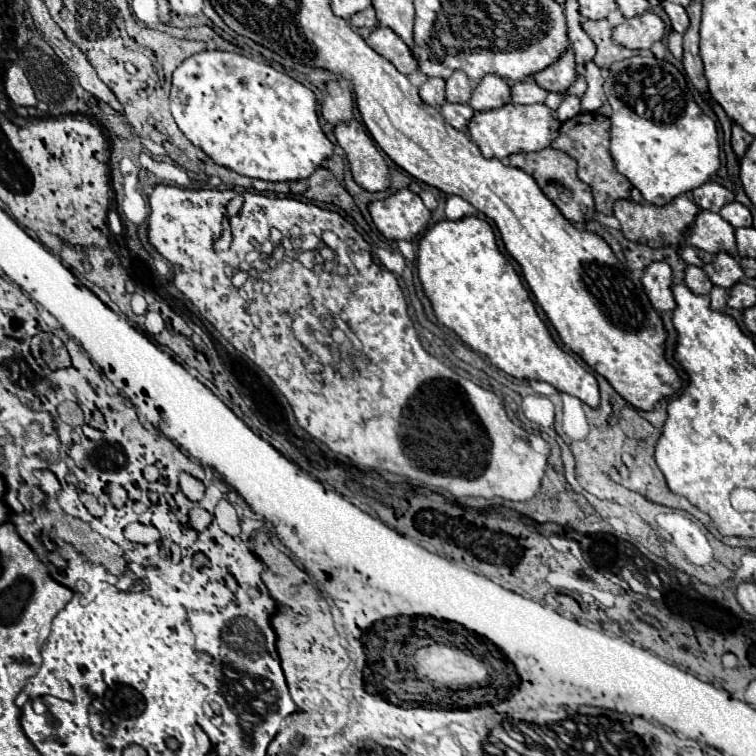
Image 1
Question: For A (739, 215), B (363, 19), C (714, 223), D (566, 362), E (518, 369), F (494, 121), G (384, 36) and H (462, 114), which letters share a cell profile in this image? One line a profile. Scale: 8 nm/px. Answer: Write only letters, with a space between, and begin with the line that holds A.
A
B
C
D E
F
G
H

